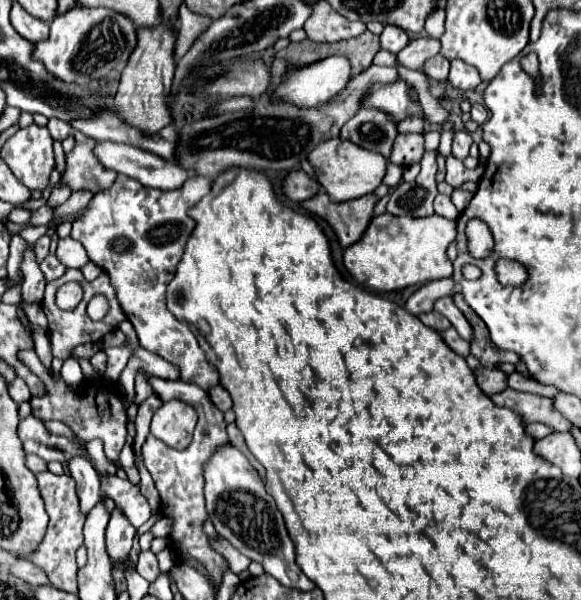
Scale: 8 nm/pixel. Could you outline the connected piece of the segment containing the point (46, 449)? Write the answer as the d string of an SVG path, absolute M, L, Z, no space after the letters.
M34 416L22 418L18 424L18 438L24 444L24 450L30 454L40 456L42 460L58 460L58 462L68 462L72 456L82 456L84 450L80 448L78 442L72 442L64 436L54 436L46 430L42 422L38 422Z

